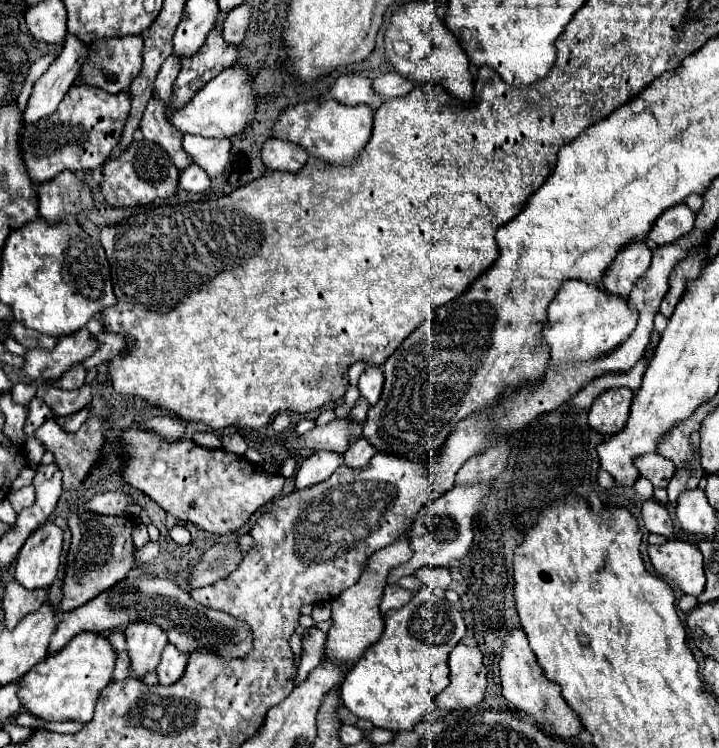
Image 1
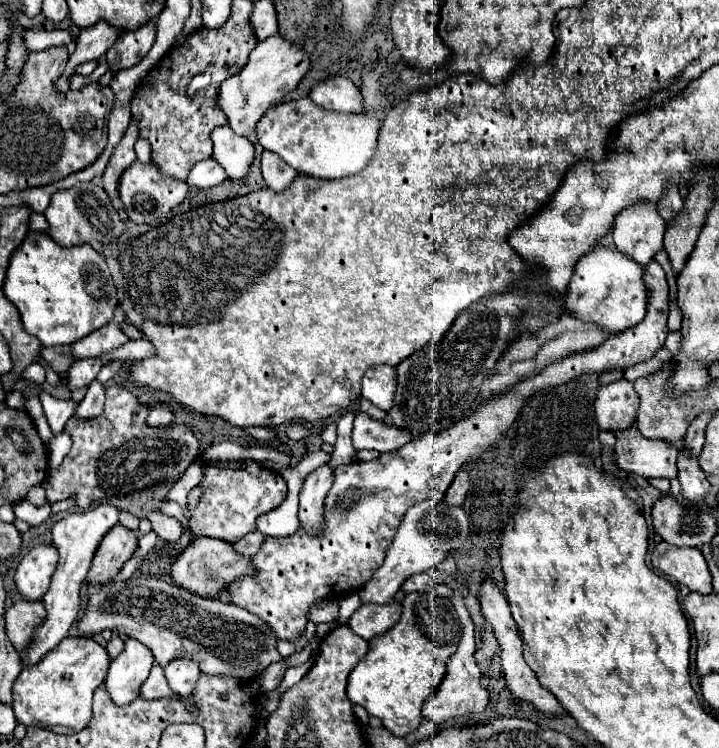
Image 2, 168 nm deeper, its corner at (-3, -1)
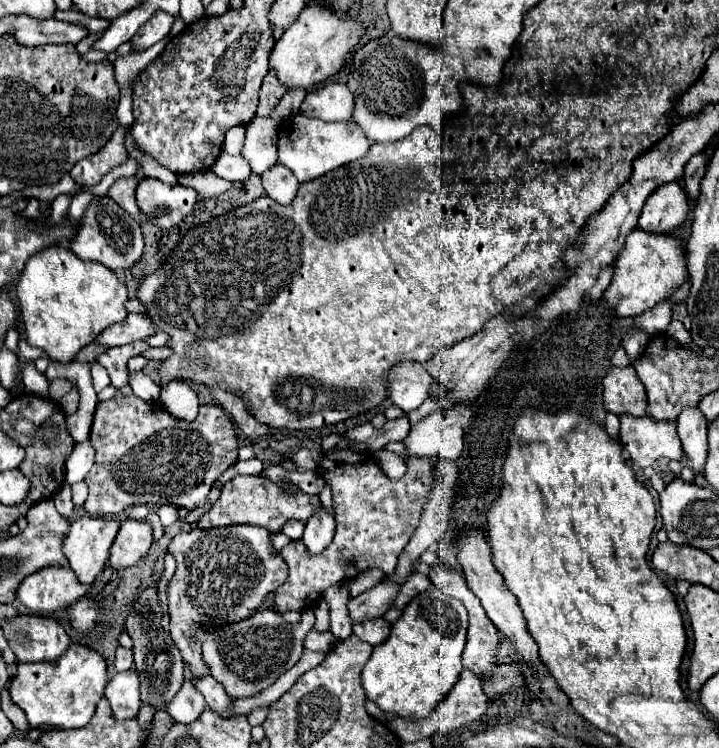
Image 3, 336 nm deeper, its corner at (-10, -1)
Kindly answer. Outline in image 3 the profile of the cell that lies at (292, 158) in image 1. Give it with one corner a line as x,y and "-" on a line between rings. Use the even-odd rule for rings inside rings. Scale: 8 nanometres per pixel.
275,164
275,168
263,172
261,182
263,182
265,196
269,196
271,200
283,206
293,202
299,188
299,182
295,180
295,176
291,176
291,172
287,172
287,168
283,168
281,164

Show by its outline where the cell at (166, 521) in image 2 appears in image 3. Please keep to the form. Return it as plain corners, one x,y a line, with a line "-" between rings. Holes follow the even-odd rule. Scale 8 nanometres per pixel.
129,386
117,390
117,396
99,402
91,428
91,444
97,452
95,464
85,476
89,498
83,508
91,516
115,516
135,504
175,504
179,508
197,508
205,504
213,482
237,462
237,434
231,418
221,406
201,404
193,422
171,416
159,402
145,402

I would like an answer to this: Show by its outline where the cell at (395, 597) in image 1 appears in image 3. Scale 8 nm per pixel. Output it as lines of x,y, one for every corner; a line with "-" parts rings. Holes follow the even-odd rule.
375,618
375,620
369,620
369,622
363,622
363,624
357,624
353,626
353,632
357,638
361,638
363,642
371,644
371,646
379,646
387,640
389,636
389,624
383,620
383,618

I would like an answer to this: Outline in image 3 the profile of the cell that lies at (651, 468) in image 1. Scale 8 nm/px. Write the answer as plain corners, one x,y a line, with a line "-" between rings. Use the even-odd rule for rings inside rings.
619,416
619,440
631,460
641,466
653,466
659,458
681,460
681,440
675,420
655,420
651,416

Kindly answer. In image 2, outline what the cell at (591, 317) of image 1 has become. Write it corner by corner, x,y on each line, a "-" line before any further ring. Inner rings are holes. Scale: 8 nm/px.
600,244
596,252
578,260
574,276
568,284
566,308
572,318
592,322
608,334
620,334
636,326
646,316
646,288
642,282
644,270
612,244

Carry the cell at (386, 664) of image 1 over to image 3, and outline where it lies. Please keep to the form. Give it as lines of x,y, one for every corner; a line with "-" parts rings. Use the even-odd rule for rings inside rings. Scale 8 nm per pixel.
431,586
427,592
415,596
399,616
399,620
391,626
391,634
379,648
373,648
369,662
363,668
363,686
367,698
375,702
383,712
395,712
401,718
417,720
425,718
457,684
461,666
461,652
465,648
467,636
467,610
461,606
459,600
439,592

